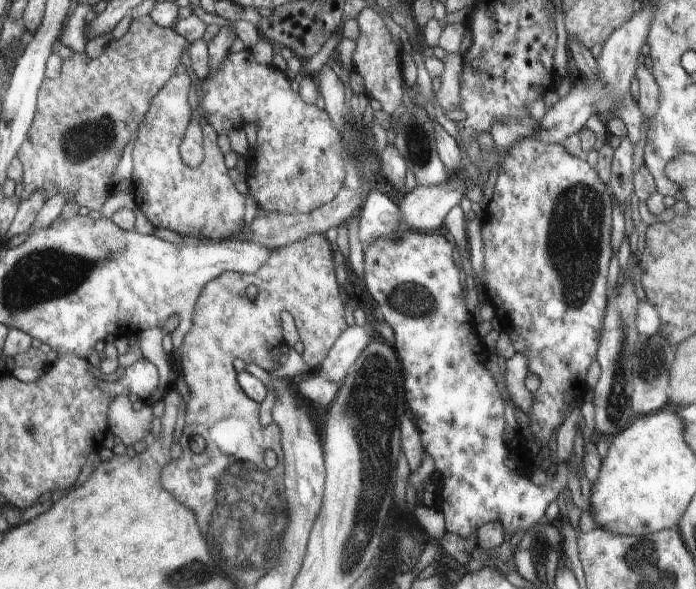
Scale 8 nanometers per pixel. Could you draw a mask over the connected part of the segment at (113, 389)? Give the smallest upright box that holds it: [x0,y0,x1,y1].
[101,358,165,404]

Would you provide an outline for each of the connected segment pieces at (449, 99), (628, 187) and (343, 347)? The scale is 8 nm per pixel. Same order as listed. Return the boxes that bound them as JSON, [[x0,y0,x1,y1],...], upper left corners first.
[[435,54,463,112],[607,136,635,208],[317,318,395,384]]

